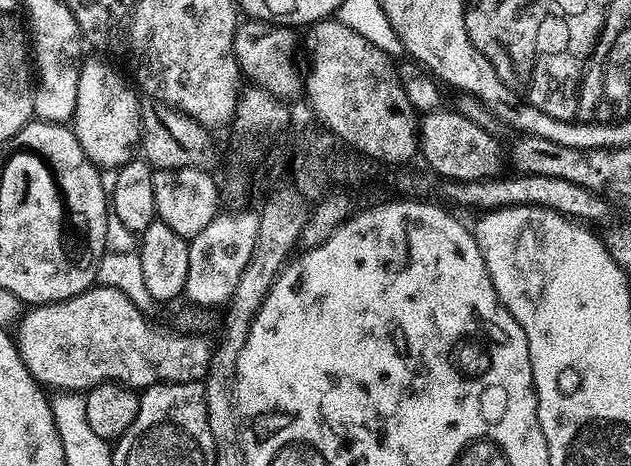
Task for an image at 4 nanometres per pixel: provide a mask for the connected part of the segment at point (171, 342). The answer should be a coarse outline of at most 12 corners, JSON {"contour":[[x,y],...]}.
{"contour":[[117,289],[32,306],[19,356],[86,393],[206,379],[212,341]]}

